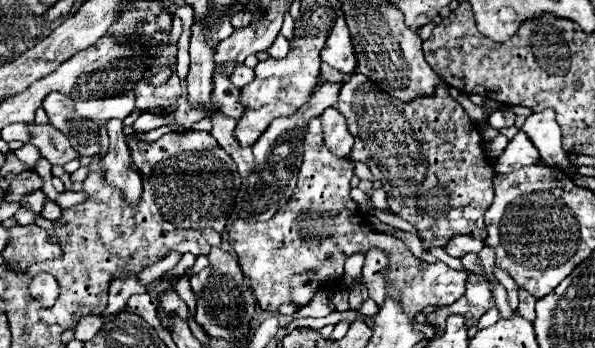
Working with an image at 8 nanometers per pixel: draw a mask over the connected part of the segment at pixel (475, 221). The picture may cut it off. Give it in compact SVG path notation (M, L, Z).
M357 72L343 84L335 108L343 112L347 128L355 136L351 158L369 166L375 180L379 180L387 192L389 210L413 224L423 240L425 252L431 248L443 248L457 234L469 234L479 240L487 238L483 214L493 200L491 180L495 172L485 158L481 134L473 132L473 122L461 104L449 96L445 84L437 86L435 94L429 98L417 98L411 104L401 104L395 98L379 98L379 92L363 92L363 74Z

